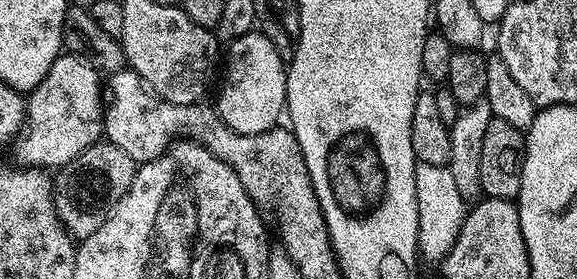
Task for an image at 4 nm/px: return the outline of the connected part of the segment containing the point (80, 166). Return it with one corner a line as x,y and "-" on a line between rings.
99,142
88,146
65,168
57,169
52,180
54,190
54,209
60,222
75,241
81,242
96,234
100,226
110,215
115,202
124,198
128,186
132,186
132,178
136,165
124,150
115,144

